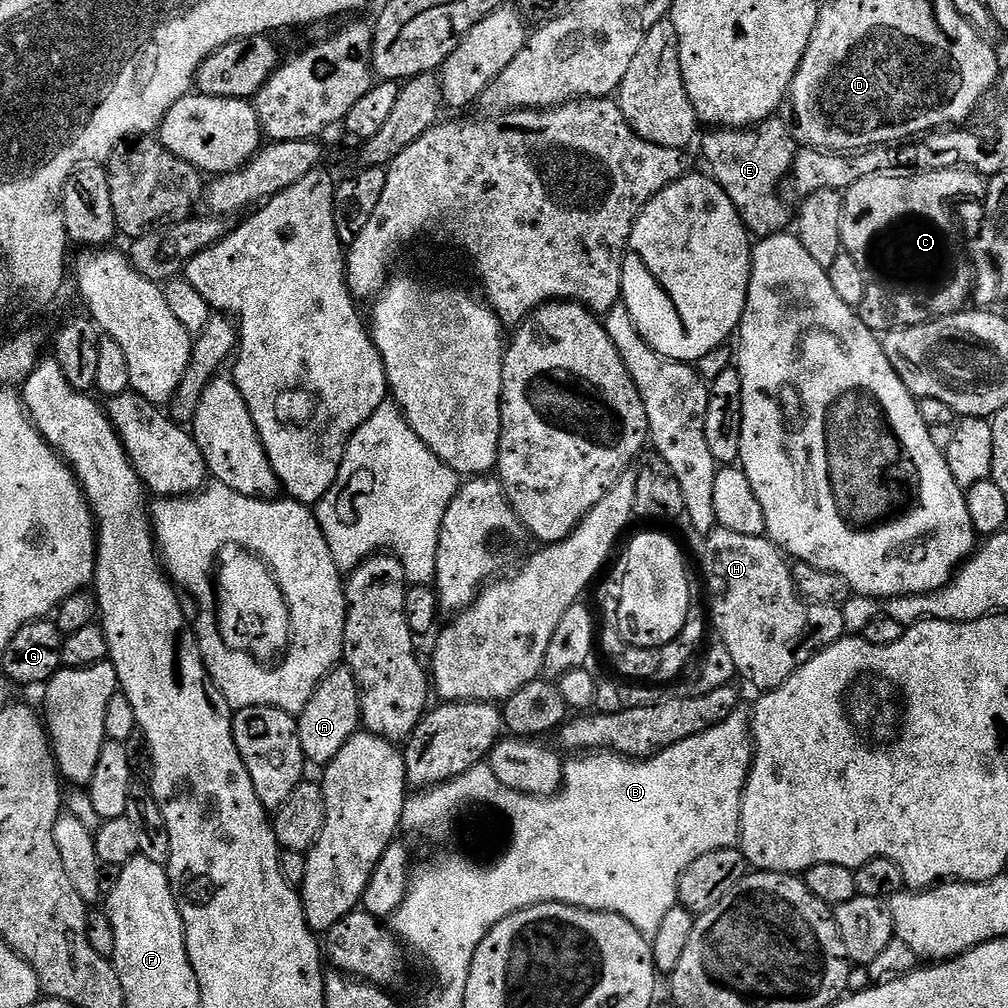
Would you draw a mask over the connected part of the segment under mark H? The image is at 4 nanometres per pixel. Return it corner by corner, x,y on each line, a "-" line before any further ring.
720,528
713,531
712,535
703,541
704,544
704,580
708,583
708,596
712,599
712,608
710,604
710,624
716,627
719,643
726,646
726,650
730,650
730,658
734,658
734,666
736,667
736,675
742,681
753,684
759,690
775,690
788,681
788,679
798,671
798,669
806,662
810,662
810,658
814,658
823,648
830,647
834,642
838,642
844,635
844,613
839,607
830,604
814,604
802,599
796,590
796,583
792,577
793,565
790,563
789,557
785,556
771,540
764,536
743,536
742,534
734,534

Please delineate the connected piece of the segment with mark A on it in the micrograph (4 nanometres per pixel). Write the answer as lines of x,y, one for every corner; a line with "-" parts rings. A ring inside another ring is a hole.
337,666
320,681
314,690
306,710
298,713
296,733
302,746
302,754
309,765
327,766
350,738
361,731
360,688
354,674
347,666

